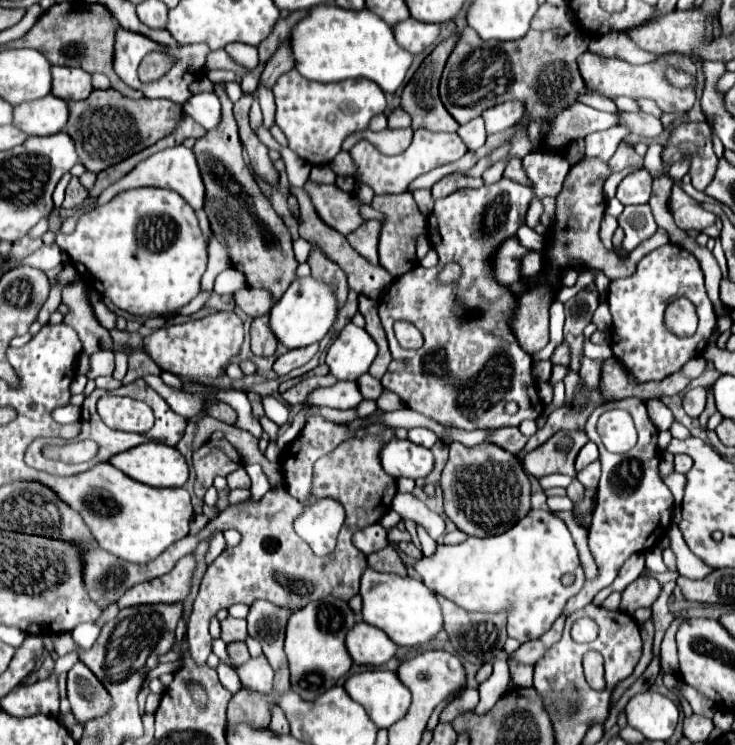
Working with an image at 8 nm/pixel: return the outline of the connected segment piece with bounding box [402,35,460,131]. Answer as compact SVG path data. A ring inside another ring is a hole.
M450 37L448 41L442 41L434 47L434 51L424 59L424 63L420 65L420 69L414 73L414 77L408 81L408 85L402 91L402 109L412 117L412 129L428 129L428 131L456 131L460 125L456 123L454 117L450 117L450 113L446 111L446 107L442 105L440 97L438 97L438 81L444 69L444 63L456 43L456 37Z

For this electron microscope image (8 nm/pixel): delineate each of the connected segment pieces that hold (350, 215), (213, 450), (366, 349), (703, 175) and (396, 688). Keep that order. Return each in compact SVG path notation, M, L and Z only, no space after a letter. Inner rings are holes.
M306 181L304 189L308 189L320 219L342 235L352 233L364 223L360 213L362 201L354 193L344 193L336 185L316 185L310 181Z
M228 439L204 443L200 449L194 451L192 461L194 461L194 471L196 471L194 493L198 499L204 499L204 493L212 485L214 477L228 475L242 465L242 459L236 447L232 447Z
M348 323L338 335L338 339L332 343L332 347L328 349L326 363L330 367L330 373L338 381L358 379L368 371L376 353L378 353L378 345L366 333L366 329Z
M708 121L702 123L682 123L672 131L670 143L664 147L662 157L672 165L674 161L680 161L686 153L692 153L690 159L690 177L692 185L698 191L704 191L708 183L714 179L718 157L712 149L712 137L710 137L710 125Z
M372 669L372 671L362 671L358 675L352 675L346 679L344 689L348 691L348 695L358 701L360 705L364 705L364 709L368 711L370 719L378 725L378 727L392 727L396 721L400 721L412 703L412 695L410 689L398 679L398 675L394 671L388 669Z

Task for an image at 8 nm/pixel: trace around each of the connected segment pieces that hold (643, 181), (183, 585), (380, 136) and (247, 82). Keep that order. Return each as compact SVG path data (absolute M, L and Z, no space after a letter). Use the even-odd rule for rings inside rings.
M646 169L634 171L626 175L616 191L616 199L622 205L640 205L648 203L650 199L650 185L652 185L652 175Z
M188 553L186 557L182 557L176 563L176 567L170 573L128 589L120 597L118 605L122 609L122 607L140 605L140 603L176 603L176 601L184 601L190 593L194 571L196 571L196 559L194 559L192 553Z
M384 129L378 133L374 133L374 131L354 133L352 137L348 137L348 141L344 141L344 151L348 151L354 145L354 141L368 139L380 153L396 155L396 153L402 153L410 145L412 135L414 135L412 129Z
M258 65L250 75L246 75L244 79L242 79L242 93L252 93L252 91L256 91L256 83L258 83L258 77L260 77L260 73L262 73L262 67L264 65Z

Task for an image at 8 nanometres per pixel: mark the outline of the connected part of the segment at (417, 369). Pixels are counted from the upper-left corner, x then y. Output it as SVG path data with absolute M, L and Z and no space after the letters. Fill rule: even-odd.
M537 151L524 157L522 167L532 179L532 185L520 185L510 179L500 179L494 185L484 185L480 189L460 189L452 193L452 197L436 201L434 211L428 217L428 239L438 253L438 265L432 269L412 269L402 277L396 277L380 299L380 319L392 351L392 363L382 377L382 385L384 389L396 393L406 403L406 407L426 415L444 429L474 431L486 427L518 427L524 419L536 419L544 411L544 403L538 397L538 383L532 377L532 357L520 347L510 325L518 309L518 295L510 289L510 285L504 285L496 279L494 255L500 245L506 239L514 237L518 227L524 225L526 211L534 197L558 197L558 193L562 191L562 183L570 171L570 163L558 153ZM450 261L462 265L462 277L454 285L440 285L436 281L436 275ZM396 319L406 319L422 331L422 349L408 351L398 345L392 331ZM506 401L518 403L520 409L516 415L504 413Z

